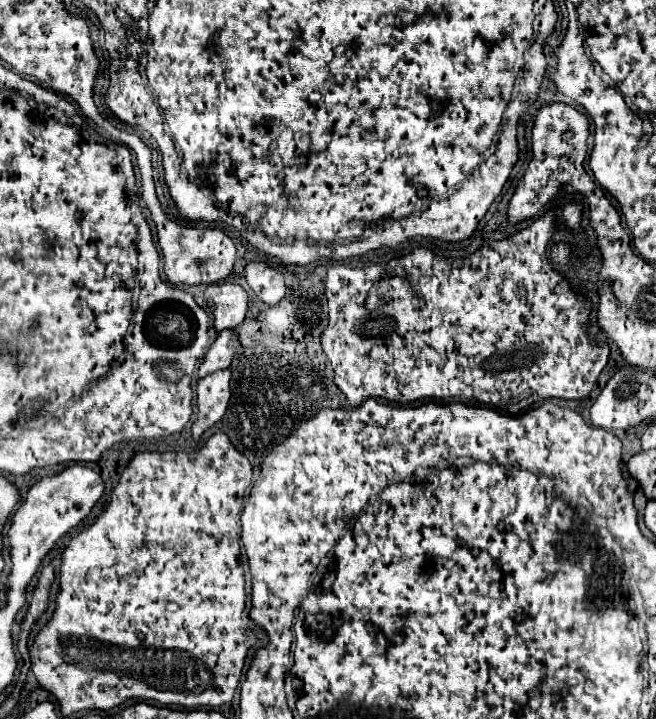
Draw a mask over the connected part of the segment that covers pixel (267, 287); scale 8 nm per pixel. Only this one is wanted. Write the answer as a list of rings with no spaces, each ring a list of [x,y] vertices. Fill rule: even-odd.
[[[250,261],[244,267],[244,279],[256,297],[266,305],[276,305],[286,293],[284,275],[264,261]]]

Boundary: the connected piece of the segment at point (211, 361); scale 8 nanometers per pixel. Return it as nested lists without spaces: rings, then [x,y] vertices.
[[[222,331],[218,333],[218,339],[210,345],[208,353],[202,359],[200,365],[200,377],[204,377],[206,373],[214,373],[218,369],[226,369],[236,353],[238,347],[238,339],[234,335],[234,331]]]

